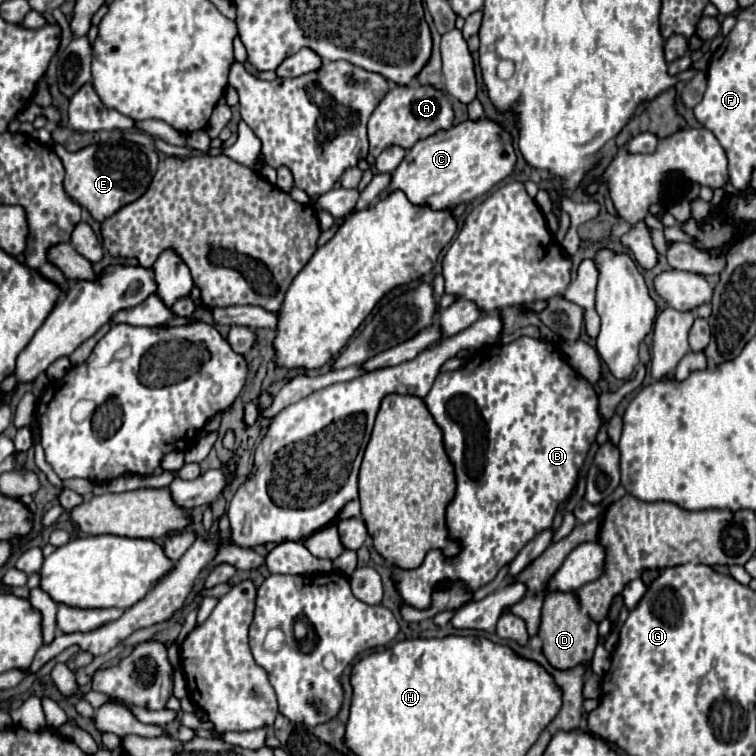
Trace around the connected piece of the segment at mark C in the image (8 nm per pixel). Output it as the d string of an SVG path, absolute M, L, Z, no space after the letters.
M466 120L446 132L436 132L434 136L414 144L414 148L406 152L402 164L392 172L384 194L402 190L414 206L448 210L458 204L472 202L474 196L484 196L514 170L514 164L516 152L506 130L492 120Z

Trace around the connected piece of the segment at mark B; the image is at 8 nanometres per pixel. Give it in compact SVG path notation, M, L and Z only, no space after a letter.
M522 336L510 344L494 344L490 346L490 352L478 352L474 356L474 360L466 362L462 368L458 370L446 370L446 372L440 372L438 378L434 380L434 386L432 390L426 394L424 398L430 414L434 416L436 424L442 428L444 432L444 448L446 448L446 454L450 458L450 464L454 466L454 476L456 476L456 494L452 498L452 502L448 504L446 508L446 528L448 528L448 538L458 542L460 546L460 552L456 556L446 556L442 550L430 550L424 558L424 562L414 568L414 570L402 570L402 568L392 568L392 582L394 582L394 588L396 592L402 596L402 600L408 604L408 606L414 606L418 610L426 610L432 606L432 592L436 590L436 586L444 584L444 582L454 582L454 580L460 580L468 592L474 592L482 586L486 586L488 582L492 582L496 578L496 574L506 566L510 564L516 554L540 532L548 530L552 526L552 520L558 512L558 506L564 502L564 498L570 494L570 490L574 488L576 480L578 480L578 474L580 474L580 468L584 464L584 458L590 450L590 444L596 440L596 434L602 426L602 418L600 418L600 412L598 412L598 392L596 388L584 378L580 376L578 372L574 372L570 368L570 364L566 364L566 358L562 356L562 350L558 346L552 346L550 342L546 340L534 340L534 338L528 338L528 336Z

